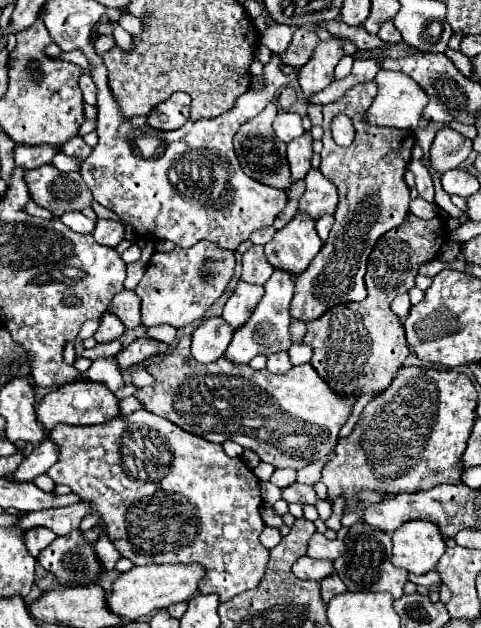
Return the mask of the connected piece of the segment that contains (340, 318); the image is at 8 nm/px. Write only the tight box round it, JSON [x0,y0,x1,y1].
[304,213,447,397]

